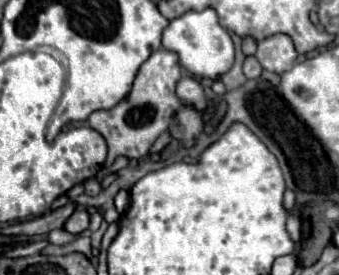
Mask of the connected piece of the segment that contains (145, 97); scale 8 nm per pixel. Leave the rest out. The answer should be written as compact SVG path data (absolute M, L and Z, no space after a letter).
M157 50L149 56L147 62L137 72L137 78L133 82L131 94L121 100L115 108L111 110L97 110L89 116L89 126L97 130L109 146L109 164L117 156L127 156L131 158L143 158L149 154L153 142L163 134L169 124L173 114L179 110L179 98L175 94L175 84L181 78L181 66L177 60L175 52L169 50Z

